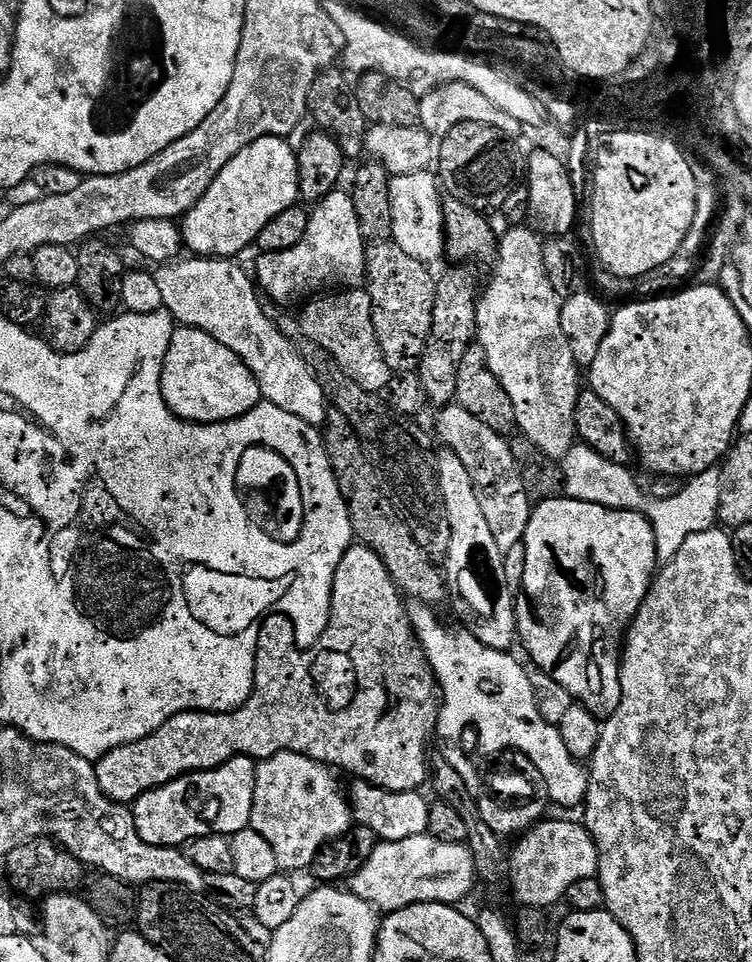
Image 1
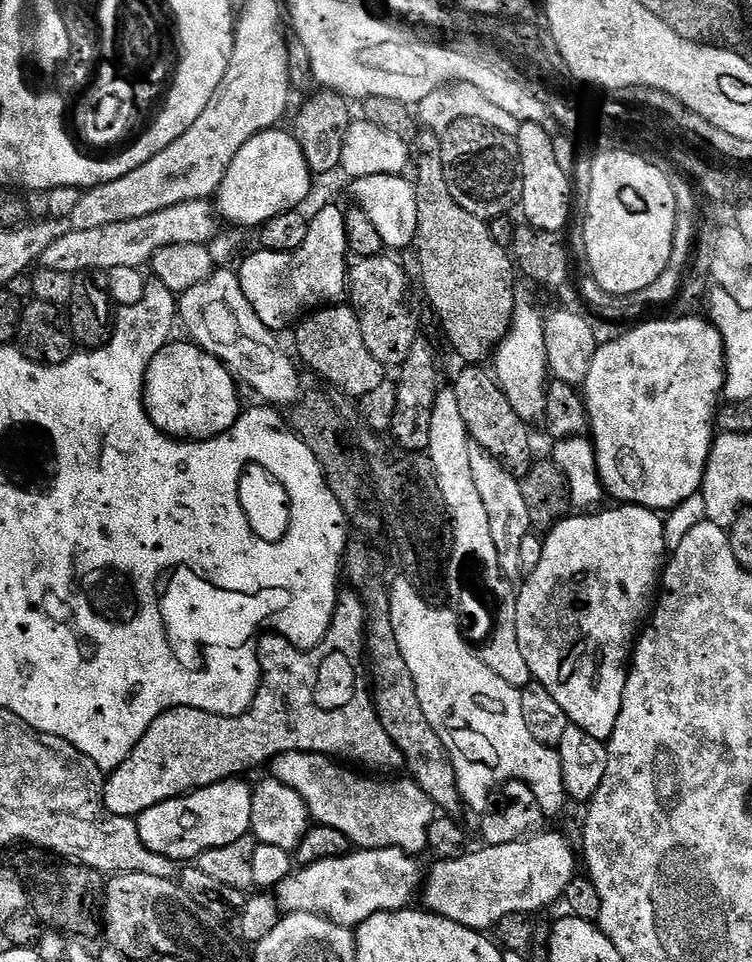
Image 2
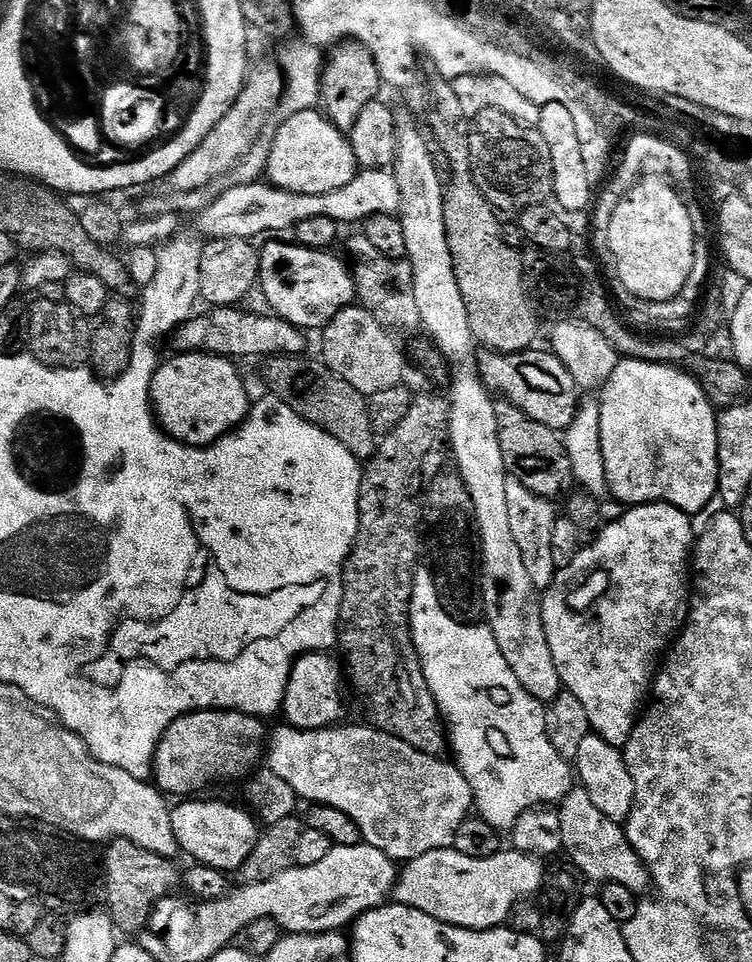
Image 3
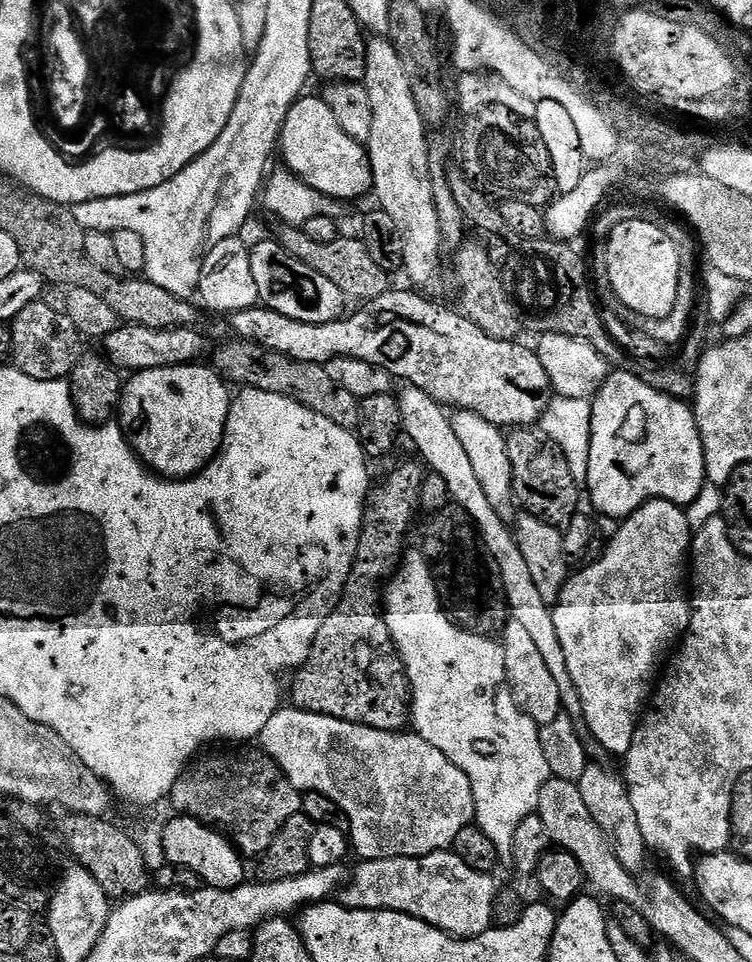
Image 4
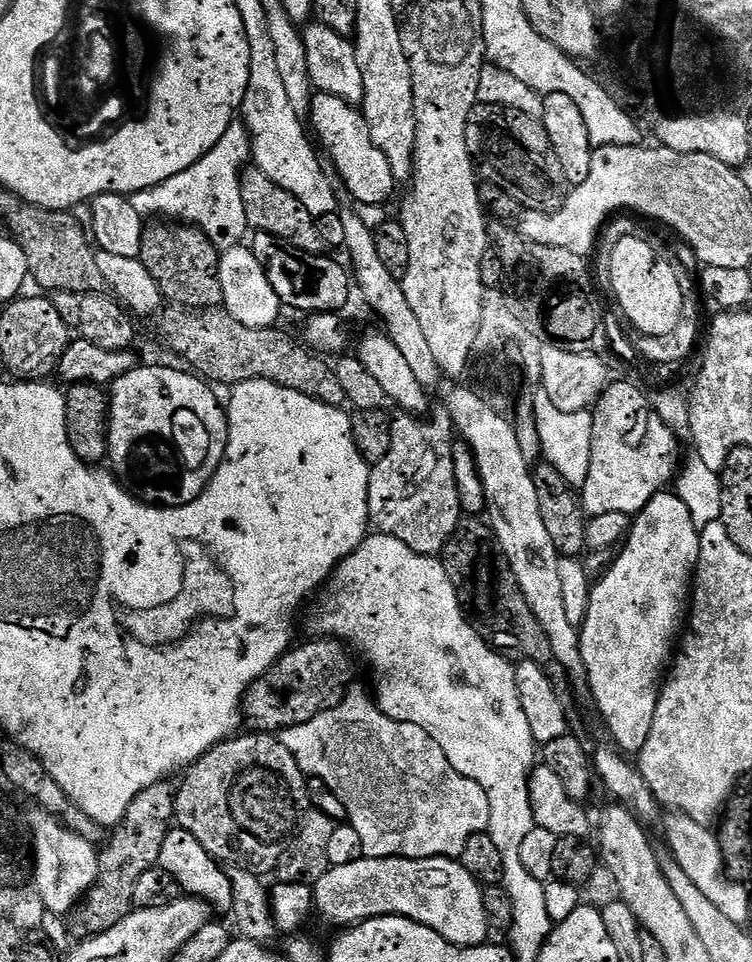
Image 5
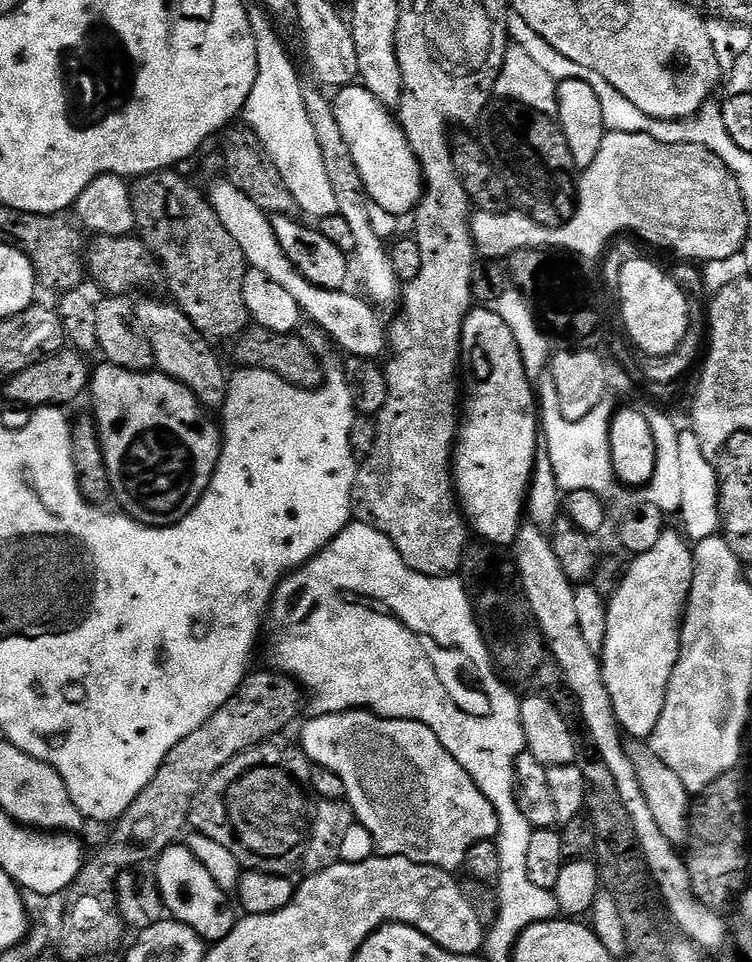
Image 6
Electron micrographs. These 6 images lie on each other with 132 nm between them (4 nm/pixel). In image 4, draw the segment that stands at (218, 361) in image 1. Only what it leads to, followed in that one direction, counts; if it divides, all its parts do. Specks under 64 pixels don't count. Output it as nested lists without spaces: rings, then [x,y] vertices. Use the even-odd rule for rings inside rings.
[[[193,362],[173,368],[137,372],[125,383],[124,394],[120,398],[118,423],[128,437],[132,451],[145,468],[155,472],[157,476],[163,476],[165,480],[189,480],[191,476],[197,476],[220,452],[220,446],[224,442],[230,388],[215,367],[203,368],[202,365],[203,363]]]

